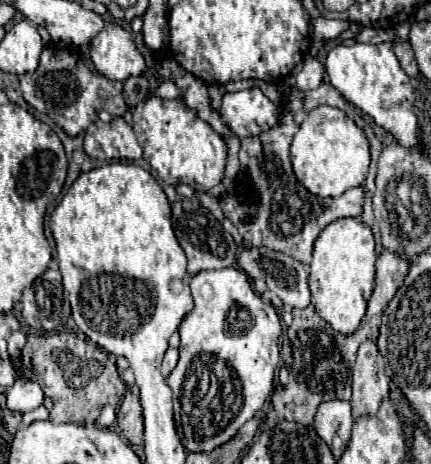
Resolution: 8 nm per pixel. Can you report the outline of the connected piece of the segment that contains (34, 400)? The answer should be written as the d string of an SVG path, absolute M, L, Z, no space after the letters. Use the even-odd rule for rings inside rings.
M25 377L17 379L13 387L7 389L7 409L27 413L37 409L43 403L43 389L39 383L29 381Z

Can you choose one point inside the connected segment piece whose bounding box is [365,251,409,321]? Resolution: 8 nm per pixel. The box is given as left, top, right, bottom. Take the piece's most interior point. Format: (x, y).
(391, 270)

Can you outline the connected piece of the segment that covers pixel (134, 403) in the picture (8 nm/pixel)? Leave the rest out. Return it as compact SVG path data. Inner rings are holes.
M127 393L119 411L117 411L117 425L121 433L133 445L143 445L143 409L137 393Z

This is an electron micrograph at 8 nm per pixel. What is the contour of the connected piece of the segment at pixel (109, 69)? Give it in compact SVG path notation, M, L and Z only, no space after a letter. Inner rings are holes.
M107 23L91 39L91 61L101 75L115 81L141 75L145 69L145 59L135 47L131 31L117 23Z

